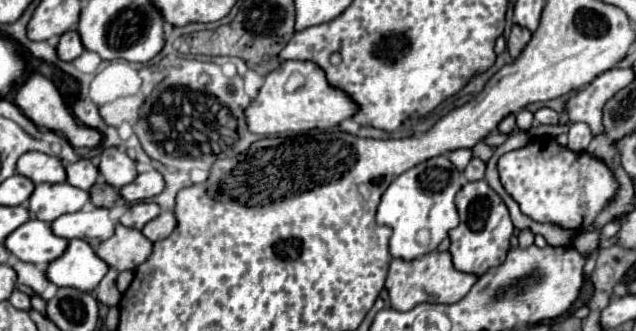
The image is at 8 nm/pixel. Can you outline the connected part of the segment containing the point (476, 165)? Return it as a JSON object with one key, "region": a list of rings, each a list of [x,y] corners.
{"region":[[[474,157],[474,159],[468,163],[468,167],[464,169],[464,179],[466,179],[466,181],[484,179],[484,171],[486,171],[486,163]]]}

